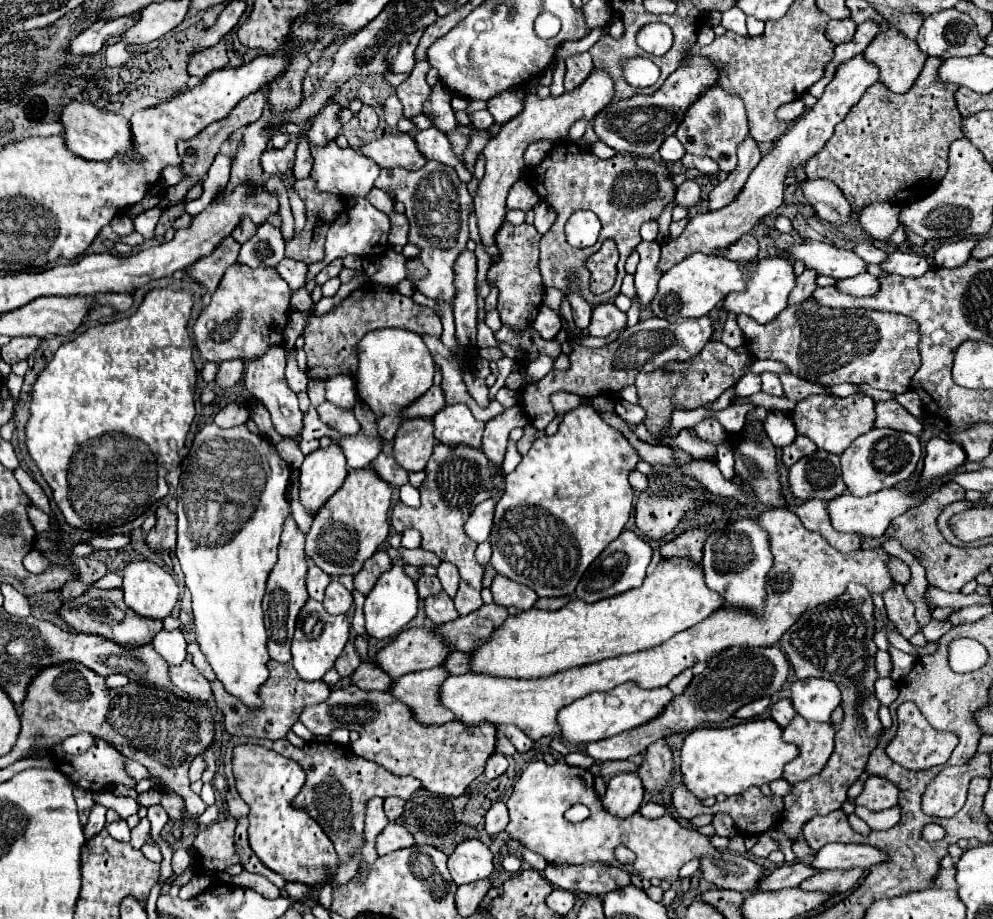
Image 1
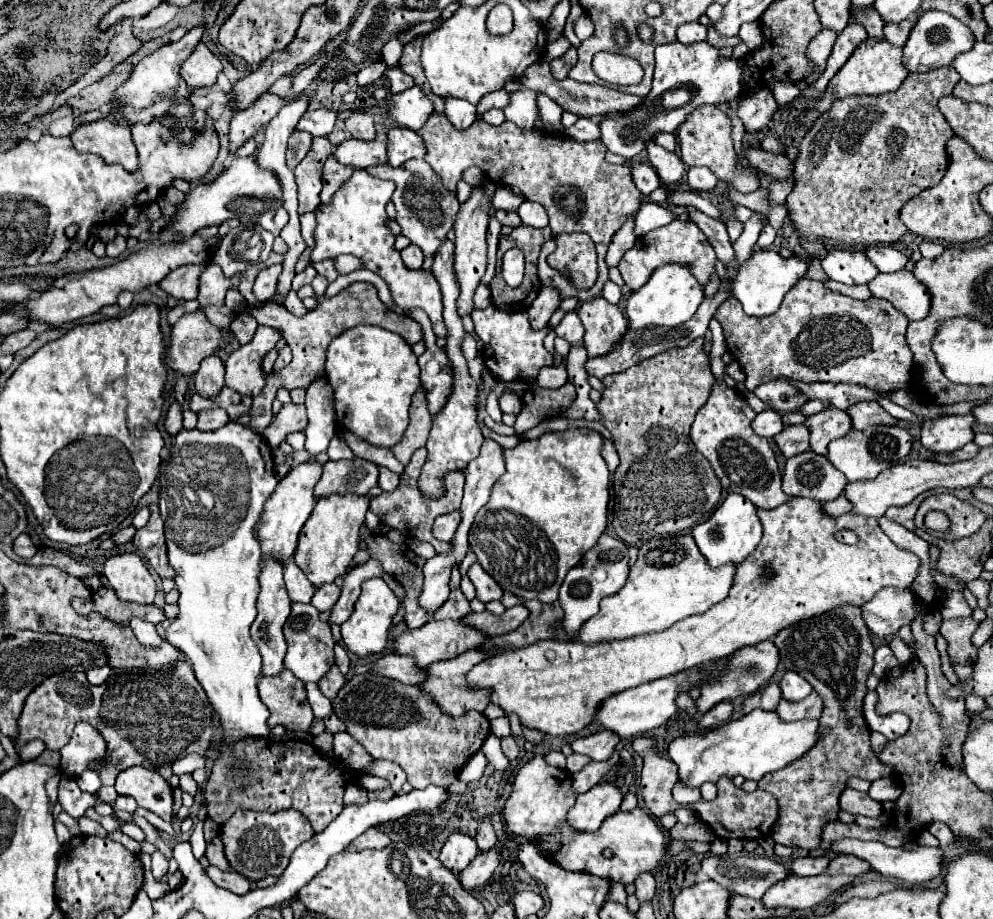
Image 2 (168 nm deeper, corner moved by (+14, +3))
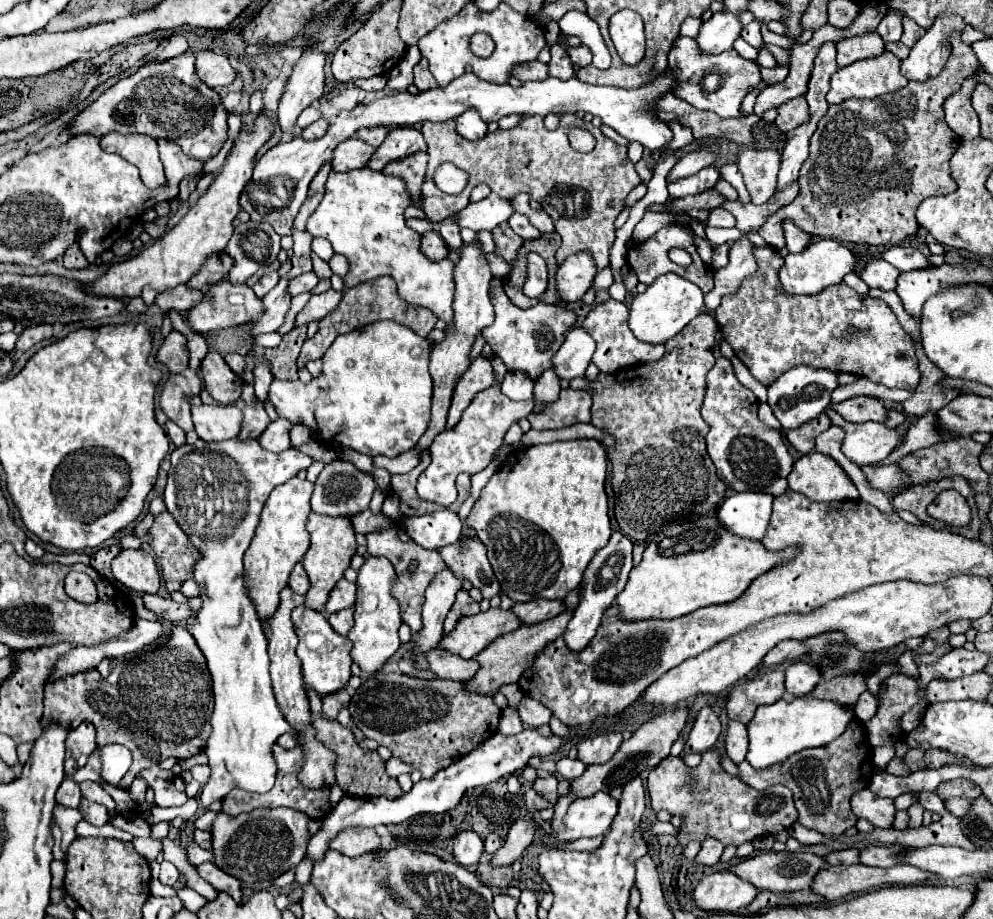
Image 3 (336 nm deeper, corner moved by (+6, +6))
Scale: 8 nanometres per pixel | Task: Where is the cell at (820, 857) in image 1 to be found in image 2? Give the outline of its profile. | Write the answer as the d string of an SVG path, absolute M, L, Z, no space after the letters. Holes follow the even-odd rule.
M842 839L836 841L832 845L832 851L836 853L852 853L864 861L868 861L872 865L874 871L878 871L884 877L894 877L900 879L908 885L916 885L916 883L926 883L932 881L934 877L938 877L942 863L946 859L946 853L940 847L886 847L884 843L878 841L860 841L860 839Z

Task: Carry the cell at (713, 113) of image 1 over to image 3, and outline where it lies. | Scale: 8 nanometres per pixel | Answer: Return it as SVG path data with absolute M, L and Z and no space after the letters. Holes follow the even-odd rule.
M736 152L736 164L744 176L752 204L764 204L776 192L776 174L780 168L780 154L772 152Z

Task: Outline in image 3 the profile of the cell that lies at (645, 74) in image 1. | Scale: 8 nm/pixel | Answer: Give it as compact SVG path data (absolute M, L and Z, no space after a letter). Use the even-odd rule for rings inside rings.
M568 10L560 20L558 26L564 34L568 36L578 36L582 40L582 44L586 44L592 50L592 64L596 68L608 68L610 66L610 54L604 46L604 40L600 32L600 28L596 26L596 22L592 22L592 18L588 18L582 12L576 10Z

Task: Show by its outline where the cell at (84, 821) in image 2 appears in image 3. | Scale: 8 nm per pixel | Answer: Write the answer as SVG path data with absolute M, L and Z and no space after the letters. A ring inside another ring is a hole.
M82 800L80 810L84 814L84 820L88 820L94 826L104 826L108 822L108 810L102 804L90 802L90 800Z

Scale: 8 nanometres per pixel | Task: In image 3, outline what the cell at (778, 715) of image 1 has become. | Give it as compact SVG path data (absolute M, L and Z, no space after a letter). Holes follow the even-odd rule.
M770 668L758 672L752 680L738 684L728 696L728 716L742 724L754 718L754 712L762 704L774 704L784 696L784 672Z

